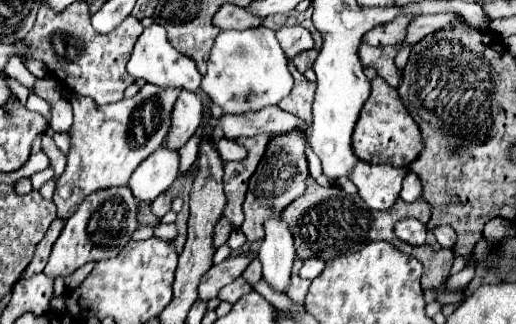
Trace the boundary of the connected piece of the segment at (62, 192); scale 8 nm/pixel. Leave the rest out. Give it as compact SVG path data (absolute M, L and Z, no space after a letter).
M146 83L132 99L122 99L110 105L98 105L90 97L72 95L74 125L70 135L74 139L66 171L56 179L54 203L58 217L68 219L72 211L96 189L126 185L132 171L154 153L172 125L172 109L182 93L182 87L158 87Z

